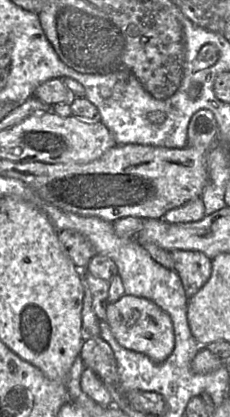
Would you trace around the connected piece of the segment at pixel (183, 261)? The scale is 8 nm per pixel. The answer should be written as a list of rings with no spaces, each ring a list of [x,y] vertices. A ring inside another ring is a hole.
[[[173,250],[170,253],[174,269],[190,299],[208,281],[212,270],[212,260],[198,251]]]

